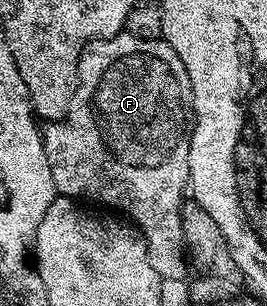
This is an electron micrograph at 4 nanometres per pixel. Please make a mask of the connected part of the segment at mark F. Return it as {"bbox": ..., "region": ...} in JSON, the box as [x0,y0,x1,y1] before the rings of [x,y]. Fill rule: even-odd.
{"bbox":[42,32,194,281],"region":[[[121,32],[87,42],[77,71],[88,72],[88,80],[77,83],[76,95],[63,119],[49,121],[42,130],[46,160],[50,160],[50,176],[54,176],[57,195],[73,200],[89,198],[129,214],[144,235],[154,272],[158,272],[161,280],[185,281],[190,274],[190,263],[180,210],[190,186],[190,140],[194,125],[192,85],[186,64],[182,64],[178,52],[174,52],[163,37],[139,38]]]}

